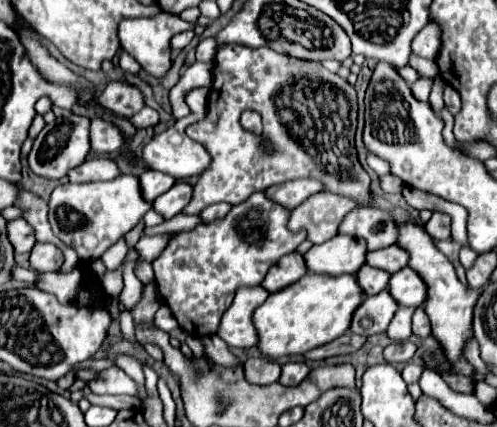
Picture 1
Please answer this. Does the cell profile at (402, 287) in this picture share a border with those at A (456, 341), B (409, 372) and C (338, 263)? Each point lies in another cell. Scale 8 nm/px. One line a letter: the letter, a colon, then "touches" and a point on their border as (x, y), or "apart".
A: touches (422, 279)
B: apart
C: apart

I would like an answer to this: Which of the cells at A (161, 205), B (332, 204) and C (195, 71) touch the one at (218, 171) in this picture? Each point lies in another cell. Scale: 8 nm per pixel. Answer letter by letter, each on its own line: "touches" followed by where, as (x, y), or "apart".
A: touches (190, 200)
B: touches (344, 195)
C: touches (213, 74)

